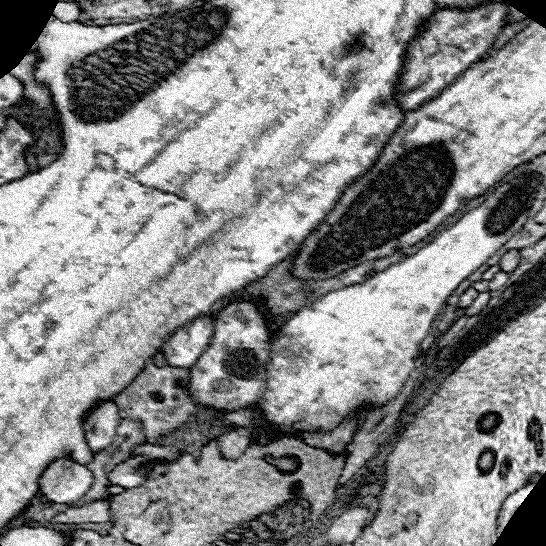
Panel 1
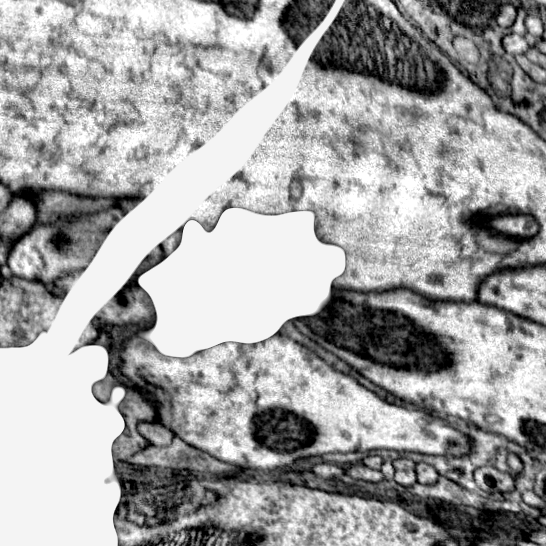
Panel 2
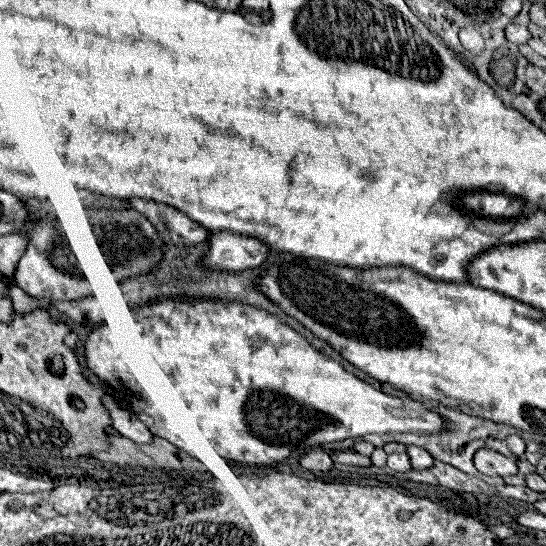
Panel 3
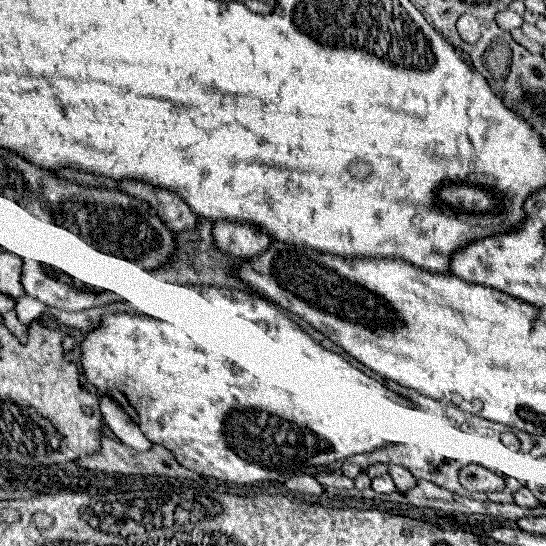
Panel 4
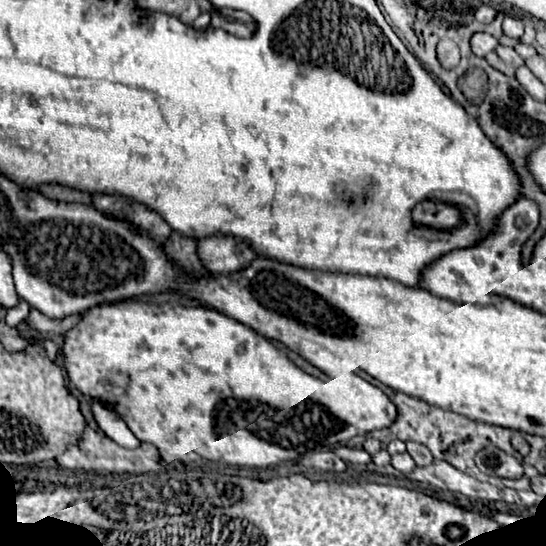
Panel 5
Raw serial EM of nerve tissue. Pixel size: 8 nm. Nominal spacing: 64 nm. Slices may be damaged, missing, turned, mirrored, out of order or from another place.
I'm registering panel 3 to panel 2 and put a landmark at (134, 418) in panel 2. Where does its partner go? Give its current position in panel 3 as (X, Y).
(115, 413)

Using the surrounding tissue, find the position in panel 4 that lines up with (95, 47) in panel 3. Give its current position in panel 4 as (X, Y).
(89, 42)

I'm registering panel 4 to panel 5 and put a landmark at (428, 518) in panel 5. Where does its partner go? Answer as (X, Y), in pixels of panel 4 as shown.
(408, 539)

